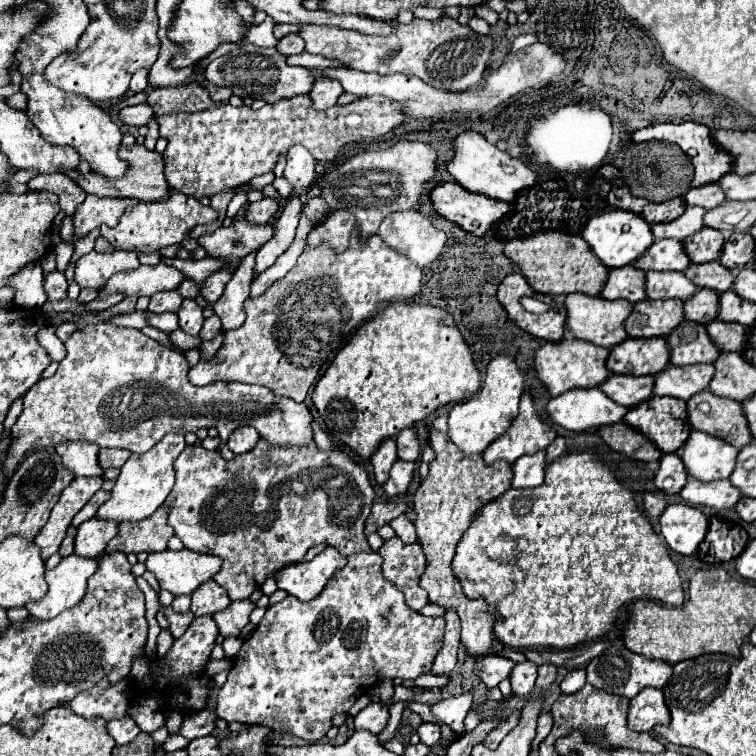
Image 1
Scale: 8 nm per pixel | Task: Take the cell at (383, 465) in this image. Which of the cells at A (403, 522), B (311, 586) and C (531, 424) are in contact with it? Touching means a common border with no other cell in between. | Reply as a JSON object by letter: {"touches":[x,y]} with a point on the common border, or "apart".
{"A":"apart","B":"apart","C":"apart"}

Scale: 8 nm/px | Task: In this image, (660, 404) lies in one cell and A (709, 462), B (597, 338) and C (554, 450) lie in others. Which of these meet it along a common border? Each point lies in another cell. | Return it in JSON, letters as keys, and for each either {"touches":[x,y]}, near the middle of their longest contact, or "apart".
{"A":{"touches":[684,443]},"B":"apart","C":"apart"}

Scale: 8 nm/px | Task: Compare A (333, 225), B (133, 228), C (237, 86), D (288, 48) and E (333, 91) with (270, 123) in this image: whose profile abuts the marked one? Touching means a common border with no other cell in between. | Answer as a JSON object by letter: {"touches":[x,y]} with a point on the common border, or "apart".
{"A":"apart","B":{"touches":[186,194]},"C":{"touches":[287,97]},"D":"apart","E":{"touches":[315,107]}}

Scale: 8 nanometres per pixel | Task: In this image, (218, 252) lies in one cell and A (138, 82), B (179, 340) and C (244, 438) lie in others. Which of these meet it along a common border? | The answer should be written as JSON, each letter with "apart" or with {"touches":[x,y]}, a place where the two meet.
{"A":"apart","B":"apart","C":"apart"}

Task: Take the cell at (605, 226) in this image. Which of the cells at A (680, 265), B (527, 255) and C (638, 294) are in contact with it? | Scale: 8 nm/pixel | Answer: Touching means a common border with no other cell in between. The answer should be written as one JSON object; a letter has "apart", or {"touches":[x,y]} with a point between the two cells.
{"A":{"touches":[645,251]},"B":{"touches":[594,253]},"C":{"touches":[620,267]}}

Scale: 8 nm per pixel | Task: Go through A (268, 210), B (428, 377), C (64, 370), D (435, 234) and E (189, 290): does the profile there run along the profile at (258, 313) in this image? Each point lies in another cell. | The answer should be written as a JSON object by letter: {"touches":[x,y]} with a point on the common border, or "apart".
{"A":"apart","B":{"touches":[381,310]},"C":{"touches":[245,383]},"D":{"touches":[398,251]},"E":"apart"}

